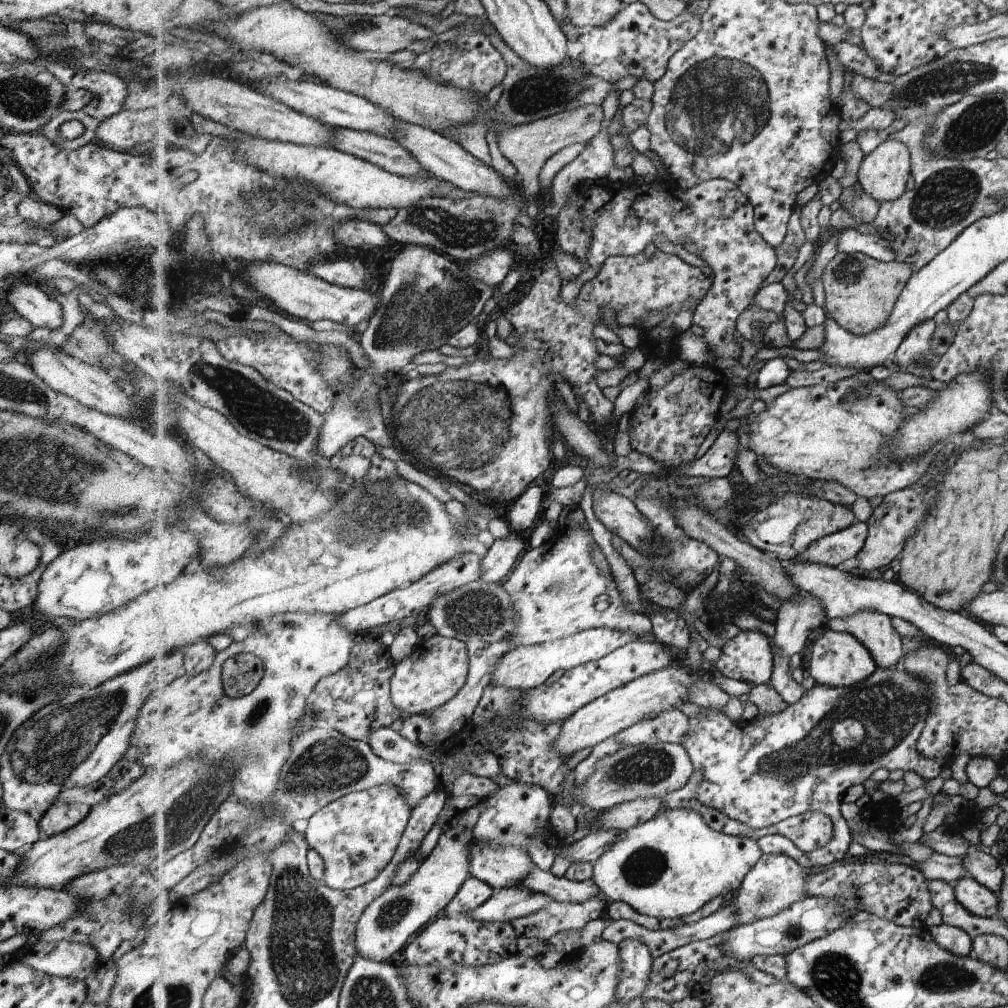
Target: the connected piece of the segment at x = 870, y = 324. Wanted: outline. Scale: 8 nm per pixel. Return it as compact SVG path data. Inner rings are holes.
M841 251L825 267L821 278L825 292L823 306L831 318L854 335L871 334L887 324L896 302L915 272L911 263L880 261L862 252L849 254Z

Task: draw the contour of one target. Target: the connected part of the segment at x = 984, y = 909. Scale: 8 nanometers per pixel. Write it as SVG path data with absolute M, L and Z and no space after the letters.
M971 876L963 877L953 886L958 902L969 912L980 917L995 917L999 914L1000 898L978 879Z

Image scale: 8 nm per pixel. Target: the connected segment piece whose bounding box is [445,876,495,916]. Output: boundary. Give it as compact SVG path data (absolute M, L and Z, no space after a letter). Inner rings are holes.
M475 876L467 879L459 894L447 905L445 914L447 916L470 913L478 909L482 904L494 896L495 890L487 882L479 880Z

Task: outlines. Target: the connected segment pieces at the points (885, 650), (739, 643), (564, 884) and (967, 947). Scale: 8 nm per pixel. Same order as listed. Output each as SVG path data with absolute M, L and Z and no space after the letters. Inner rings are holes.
M861 611L847 618L828 620L834 631L854 634L874 656L879 667L903 667L903 629L896 627L896 620L879 611Z
M741 631L721 648L717 670L723 676L755 686L769 683L775 666L773 649L765 634Z
M537 869L521 887L563 902L582 903L602 895L602 890L593 879L583 882L574 881L566 876L557 876L552 870Z
M945 922L940 925L926 926L933 938L945 949L952 954L960 957L968 957L973 954L974 939L963 928L959 928Z

